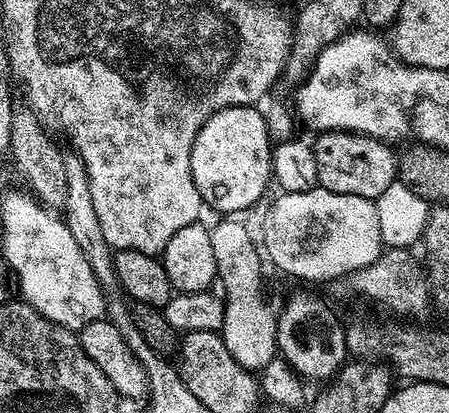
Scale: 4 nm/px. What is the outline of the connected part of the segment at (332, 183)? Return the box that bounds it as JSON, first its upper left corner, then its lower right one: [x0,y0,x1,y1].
[314,132,397,201]

